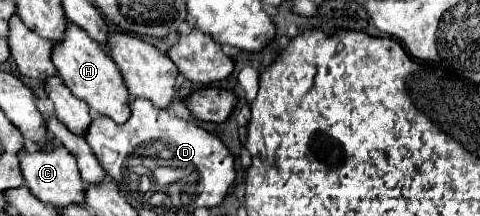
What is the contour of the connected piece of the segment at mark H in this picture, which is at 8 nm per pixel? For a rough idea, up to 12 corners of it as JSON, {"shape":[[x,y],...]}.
{"shape":[[69,23],[53,65],[93,115],[119,125],[131,95],[111,55]]}

